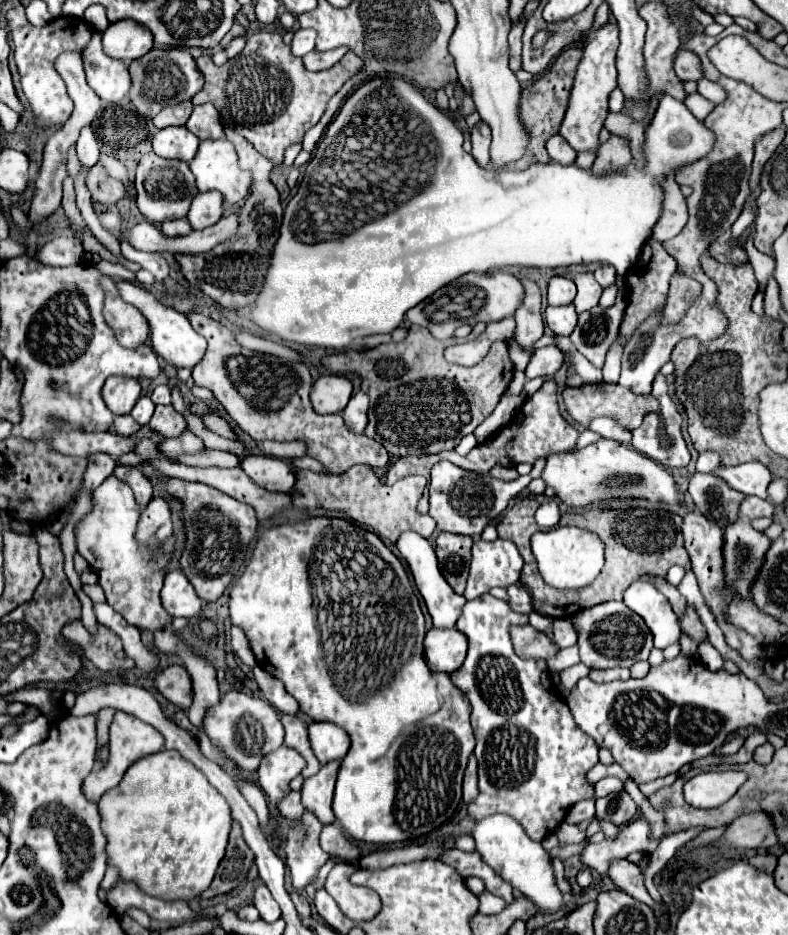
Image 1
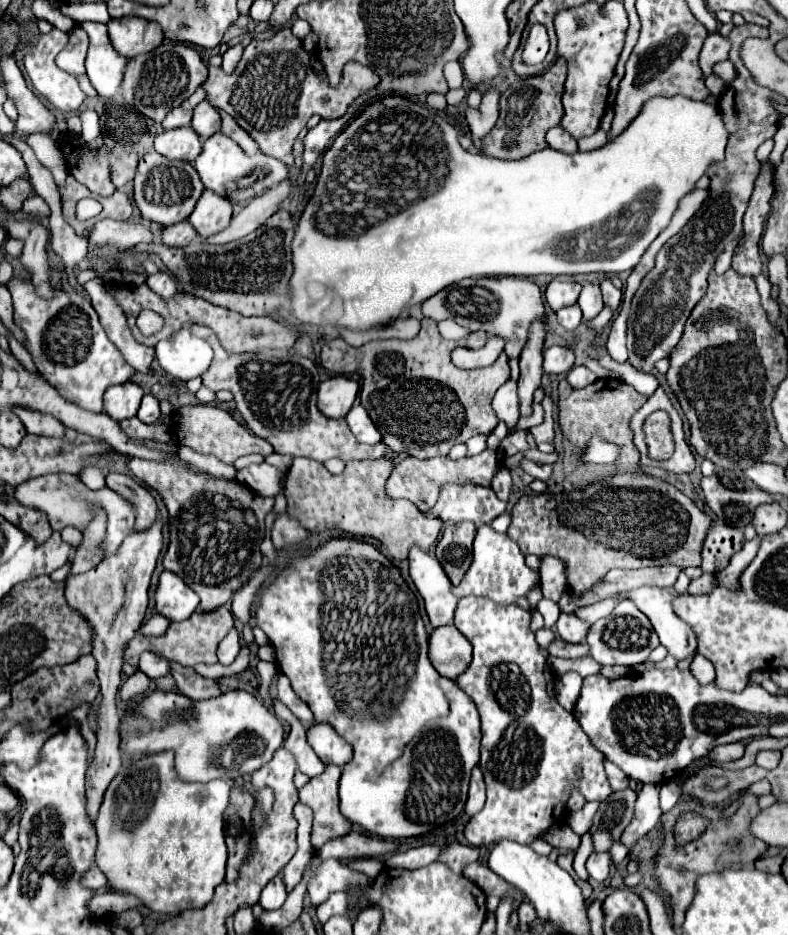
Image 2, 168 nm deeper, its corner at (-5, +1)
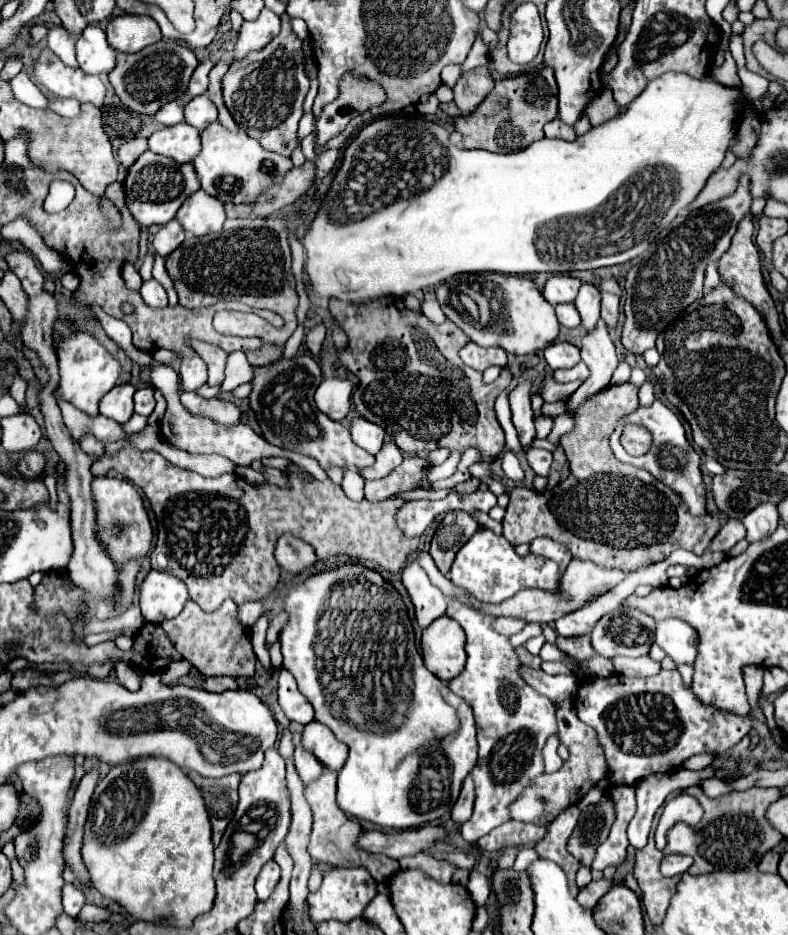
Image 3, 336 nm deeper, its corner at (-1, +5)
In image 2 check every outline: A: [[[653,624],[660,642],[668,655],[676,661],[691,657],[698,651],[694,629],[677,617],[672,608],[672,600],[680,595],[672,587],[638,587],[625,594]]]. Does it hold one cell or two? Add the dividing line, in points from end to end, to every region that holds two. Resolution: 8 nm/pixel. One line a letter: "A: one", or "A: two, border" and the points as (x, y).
A: one

